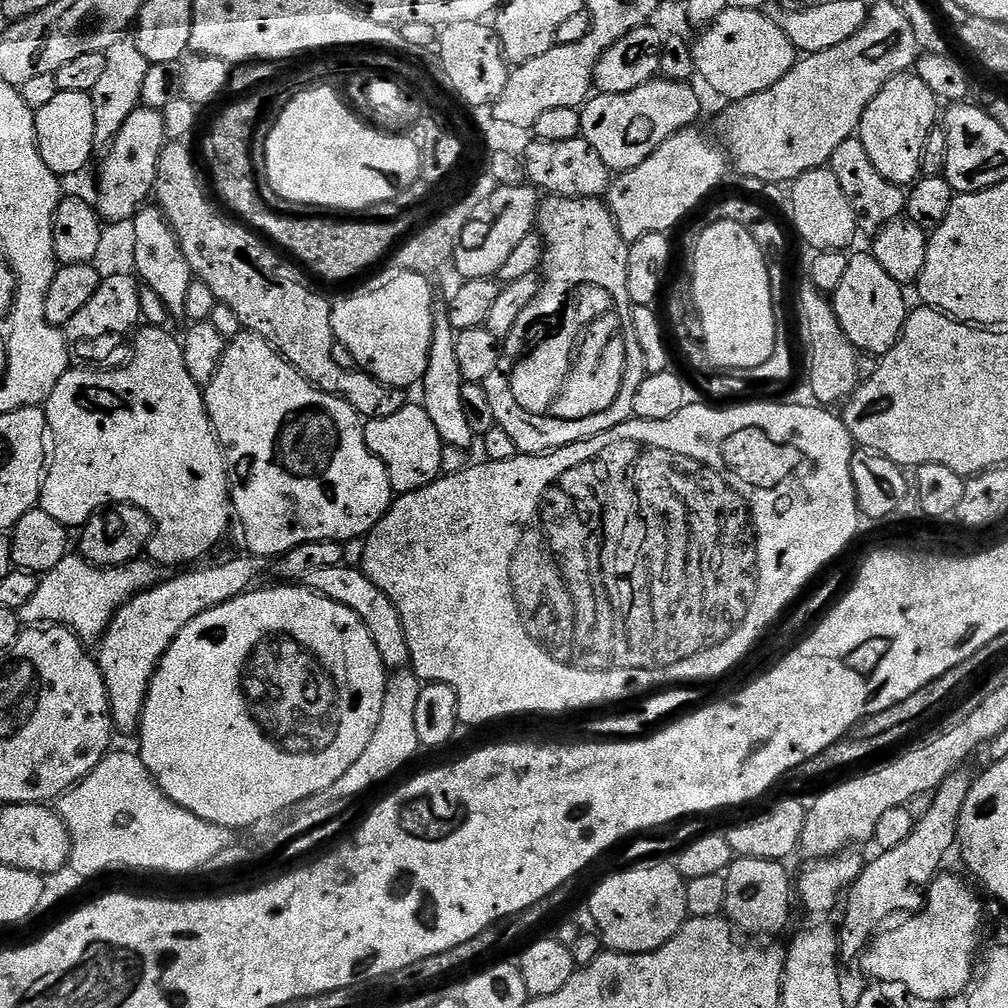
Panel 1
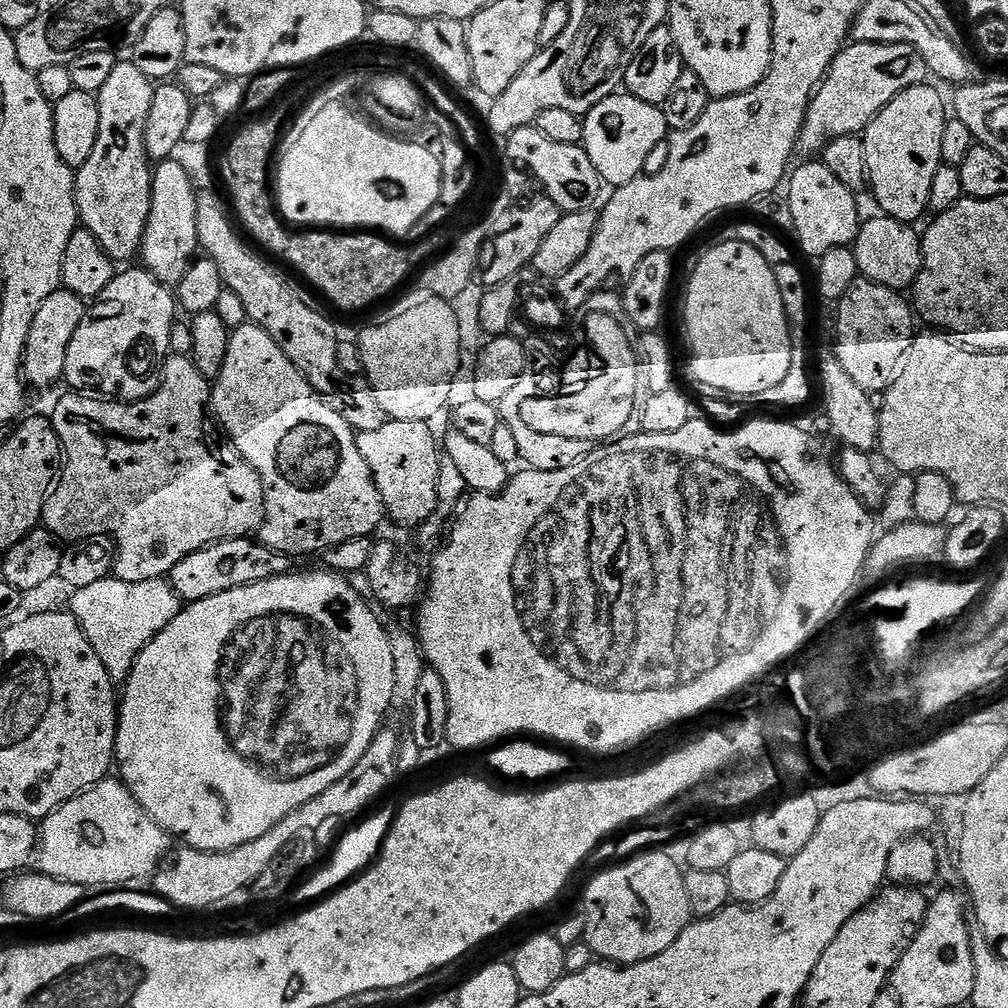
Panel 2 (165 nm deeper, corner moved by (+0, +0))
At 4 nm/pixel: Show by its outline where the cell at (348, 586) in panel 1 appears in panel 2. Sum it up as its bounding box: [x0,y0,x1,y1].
[170,538,281,601]

